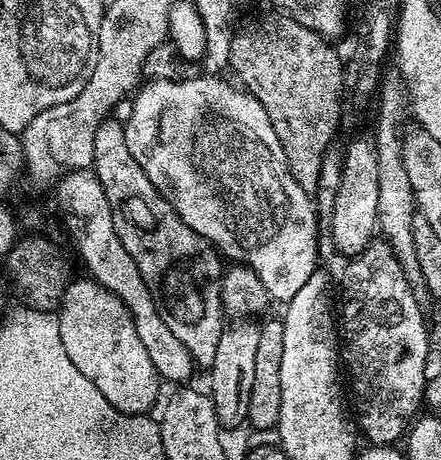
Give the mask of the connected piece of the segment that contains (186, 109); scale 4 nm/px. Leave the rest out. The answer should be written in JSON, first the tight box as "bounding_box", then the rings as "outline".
{"bounding_box":[123,76,319,304],"outline":[[[202,76],[178,82],[146,81],[132,95],[134,112],[131,120],[123,124],[127,148],[131,148],[131,156],[141,161],[141,167],[154,187],[169,185],[168,197],[183,222],[214,245],[233,244],[223,250],[224,255],[251,267],[263,280],[270,299],[285,304],[319,270],[315,202],[306,190],[299,188],[295,176],[291,176],[283,144],[279,144],[275,128],[271,128],[267,108],[259,104],[254,94],[224,80],[221,76]]]}

